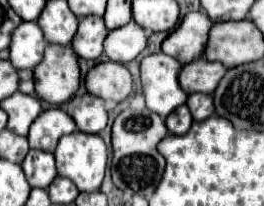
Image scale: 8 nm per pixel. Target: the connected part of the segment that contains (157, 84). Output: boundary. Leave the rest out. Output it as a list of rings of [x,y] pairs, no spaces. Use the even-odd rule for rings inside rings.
[[[163,52],[151,54],[141,60],[141,88],[143,88],[143,96],[147,100],[147,108],[161,114],[161,118],[167,118],[177,106],[185,104],[187,94],[179,86],[179,80],[177,80],[179,70],[181,70],[181,64]]]

